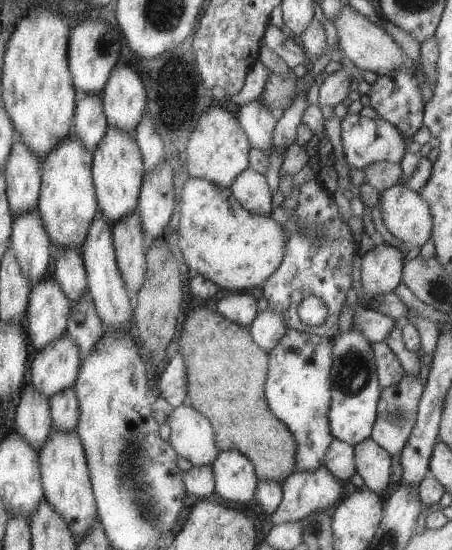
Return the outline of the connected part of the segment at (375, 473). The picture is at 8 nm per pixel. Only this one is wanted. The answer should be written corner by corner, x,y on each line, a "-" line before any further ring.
367,437
354,446
355,473
359,474
365,486
378,495
389,491
391,476
390,461
384,448

